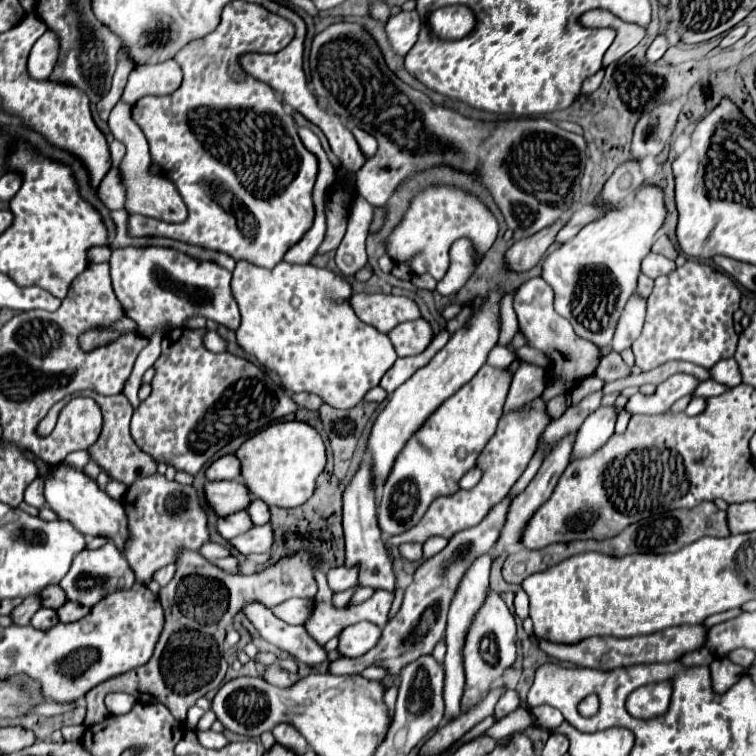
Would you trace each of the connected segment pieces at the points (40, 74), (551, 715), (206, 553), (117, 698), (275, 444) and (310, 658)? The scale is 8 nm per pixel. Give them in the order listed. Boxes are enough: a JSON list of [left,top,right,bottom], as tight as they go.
[[28,32,56,80],[532,706,564,730],[198,542,230,560],[106,694,136,714],[236,421,326,508],[242,602,326,664]]

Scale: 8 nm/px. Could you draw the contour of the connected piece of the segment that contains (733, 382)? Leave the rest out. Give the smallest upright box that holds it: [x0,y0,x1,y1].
[710,358,742,388]

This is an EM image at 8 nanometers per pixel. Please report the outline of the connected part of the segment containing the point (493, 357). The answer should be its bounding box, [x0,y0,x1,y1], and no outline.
[488,344,512,368]

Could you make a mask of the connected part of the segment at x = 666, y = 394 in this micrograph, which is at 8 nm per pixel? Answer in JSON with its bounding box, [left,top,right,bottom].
[626,374,700,414]

